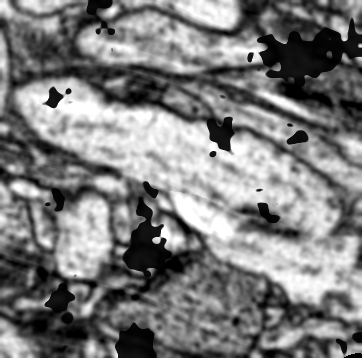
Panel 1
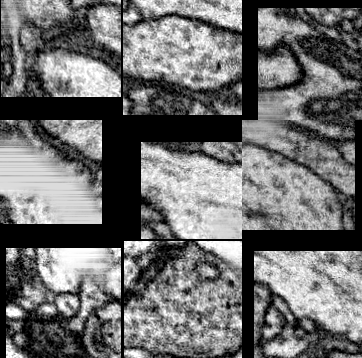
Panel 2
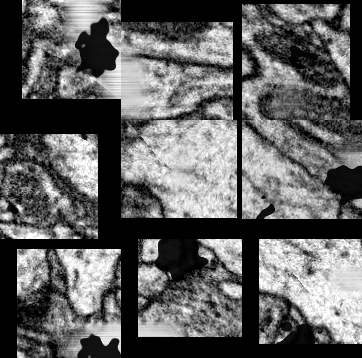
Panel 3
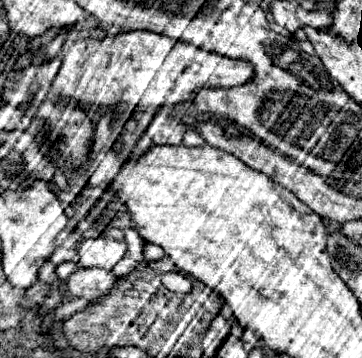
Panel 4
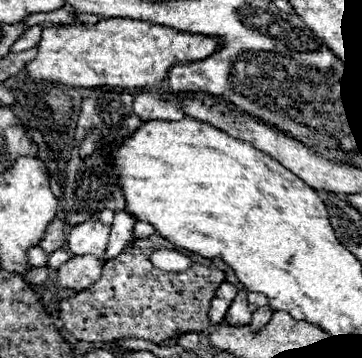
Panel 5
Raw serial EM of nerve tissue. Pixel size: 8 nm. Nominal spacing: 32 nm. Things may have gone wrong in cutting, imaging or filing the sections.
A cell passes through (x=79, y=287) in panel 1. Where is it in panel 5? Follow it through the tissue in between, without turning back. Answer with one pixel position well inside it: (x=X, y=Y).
(x=37, y=276)

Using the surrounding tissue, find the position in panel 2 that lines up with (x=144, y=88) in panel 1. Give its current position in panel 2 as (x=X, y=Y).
(x=172, y=105)

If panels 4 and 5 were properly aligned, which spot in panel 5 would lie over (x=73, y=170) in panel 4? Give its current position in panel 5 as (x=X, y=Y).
(x=59, y=146)

